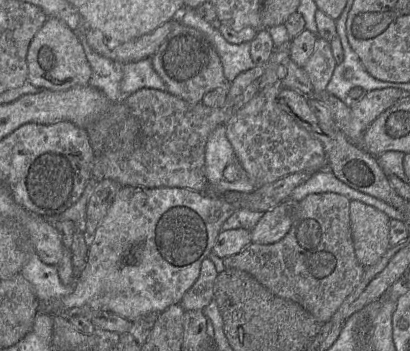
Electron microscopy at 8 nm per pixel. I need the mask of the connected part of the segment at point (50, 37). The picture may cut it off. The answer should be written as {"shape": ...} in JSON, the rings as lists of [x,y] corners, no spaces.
{"shape":[[[48,17],[33,37],[27,52],[27,66],[27,81],[40,90],[65,91],[85,86],[92,75],[78,33],[55,17]]]}

